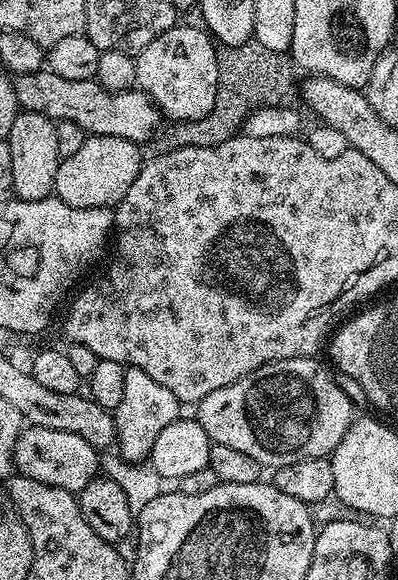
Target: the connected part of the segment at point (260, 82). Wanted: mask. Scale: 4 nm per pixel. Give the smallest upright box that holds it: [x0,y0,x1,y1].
[140,37,297,162]

